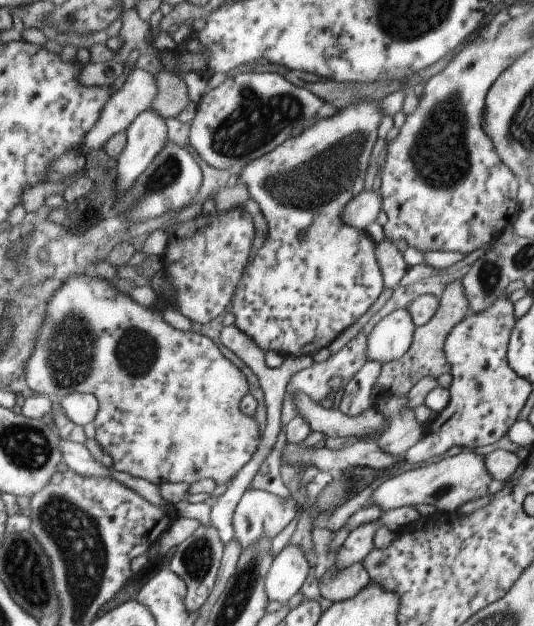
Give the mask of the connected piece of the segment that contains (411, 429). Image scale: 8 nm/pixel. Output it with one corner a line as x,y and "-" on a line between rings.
407,395
385,396
376,408
390,419
385,433
377,439
377,444
384,453
403,458
408,449
422,438
422,425
418,424
415,411
408,407

